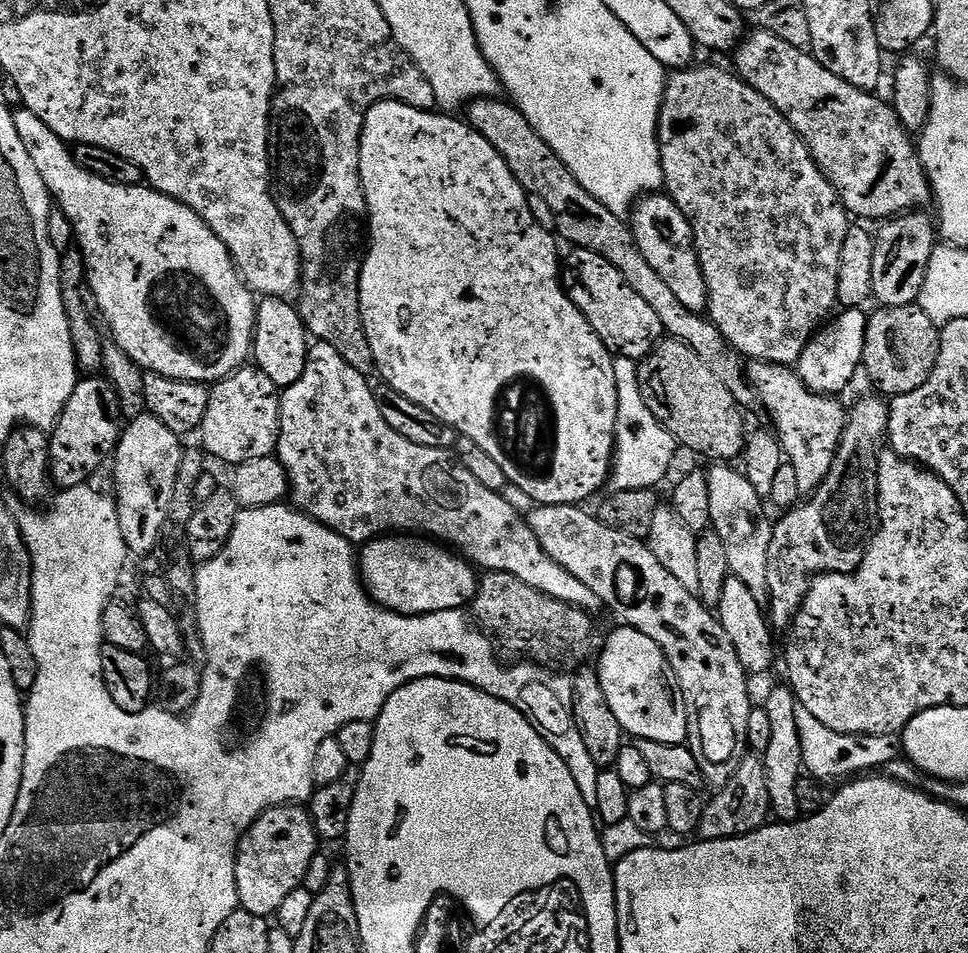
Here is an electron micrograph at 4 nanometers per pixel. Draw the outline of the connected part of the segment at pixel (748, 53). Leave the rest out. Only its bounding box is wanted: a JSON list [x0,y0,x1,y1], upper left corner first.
[734,31,934,222]

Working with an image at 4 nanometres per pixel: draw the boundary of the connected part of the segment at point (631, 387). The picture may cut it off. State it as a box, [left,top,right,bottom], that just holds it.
[610,356,678,492]

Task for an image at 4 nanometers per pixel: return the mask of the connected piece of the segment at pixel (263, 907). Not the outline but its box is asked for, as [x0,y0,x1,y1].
[236,803,318,918]

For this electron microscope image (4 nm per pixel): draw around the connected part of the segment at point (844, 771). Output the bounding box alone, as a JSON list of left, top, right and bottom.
[795,703,903,782]

